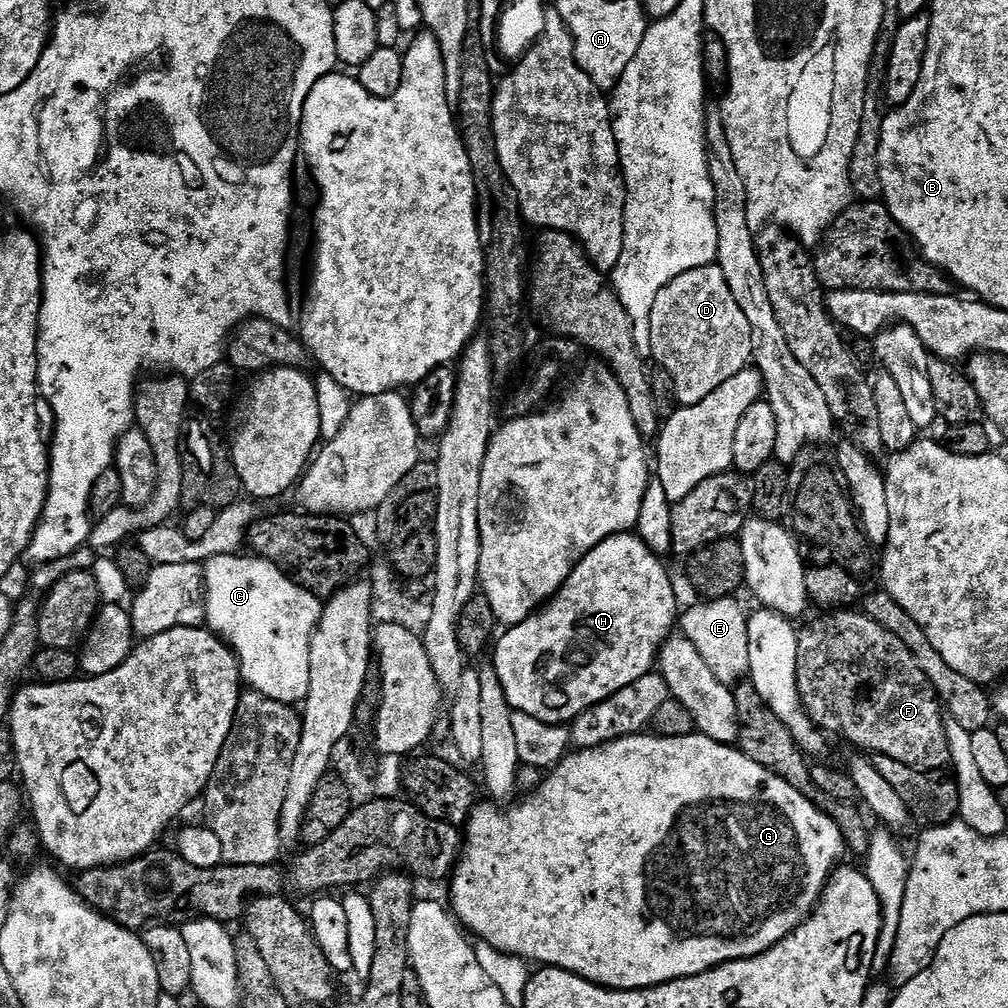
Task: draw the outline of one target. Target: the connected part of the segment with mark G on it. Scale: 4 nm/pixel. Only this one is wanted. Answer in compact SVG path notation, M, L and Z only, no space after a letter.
M635 734L629 736L618 737L616 740L606 741L605 744L596 745L593 748L581 748L572 750L555 767L547 773L548 776L521 804L509 803L508 809L503 812L503 807L497 806L495 803L484 802L477 803L466 819L466 826L462 832L462 847L460 856L457 860L454 871L451 873L452 880L452 904L451 911L454 913L455 919L473 937L479 938L481 941L488 943L490 946L499 951L507 952L512 956L518 956L525 962L537 960L537 965L547 966L550 968L561 968L567 972L573 972L575 976L580 976L584 980L588 980L592 984L598 984L602 988L615 988L617 992L629 992L635 988L657 988L660 984L669 984L672 980L681 980L687 976L697 976L706 970L716 968L720 964L725 964L731 960L745 960L751 956L766 951L777 944L781 938L788 936L803 921L809 911L809 905L800 904L800 900L815 901L823 891L825 884L828 882L829 876L832 874L833 868L837 867L840 855L845 855L846 845L844 837L840 833L840 827L832 821L831 815L827 811L820 812L820 808L816 804L811 804L803 795L801 789L790 786L790 782L786 782L782 778L778 778L778 774L774 774L770 770L766 770L762 766L758 766L758 762L754 762L750 758L746 758L746 754L741 752L739 747L730 744L719 744L714 742L714 738L693 734L690 736L662 736L659 734Z

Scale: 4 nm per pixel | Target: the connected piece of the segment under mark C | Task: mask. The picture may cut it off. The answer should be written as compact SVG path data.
M245 554L215 556L215 558L207 561L207 563L203 565L204 614L207 627L215 632L216 635L236 653L236 661L240 664L241 681L243 681L251 691L261 692L262 695L268 698L274 698L283 704L299 705L301 702L307 700L308 691L310 690L310 642L312 641L316 624L320 620L320 609L322 607L321 597L314 595L313 592L306 591L300 584L295 584L281 568L274 566L269 560L261 560L260 557L255 554L244 555Z

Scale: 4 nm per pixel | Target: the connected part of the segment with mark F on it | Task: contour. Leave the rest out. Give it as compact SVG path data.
M863 611L832 612L799 629L796 689L803 711L808 711L809 718L816 720L819 716L833 716L841 734L856 750L894 758L894 762L906 762L906 766L911 768L944 770L949 767L950 746L944 729L946 716L936 691L922 666L918 666L914 654L906 650L906 642L878 626L878 622L864 615Z

